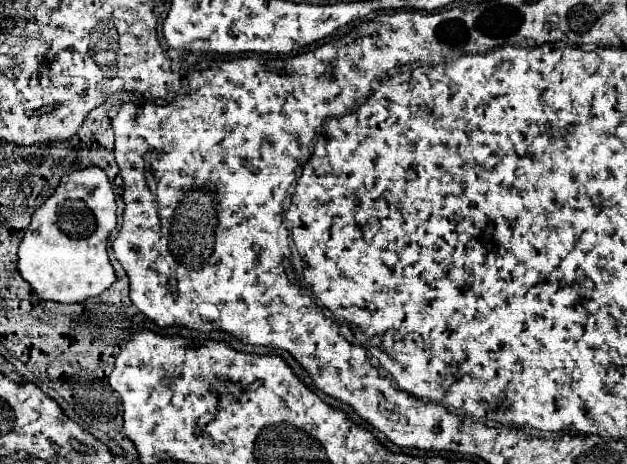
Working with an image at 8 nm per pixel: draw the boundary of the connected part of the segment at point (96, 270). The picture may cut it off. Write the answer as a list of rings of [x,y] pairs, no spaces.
[[[86,167],[62,177],[54,195],[32,215],[32,223],[20,241],[18,271],[30,285],[32,293],[44,301],[58,303],[84,303],[88,297],[104,293],[114,281],[114,269],[110,265],[106,243],[116,227],[116,195],[100,167]]]

